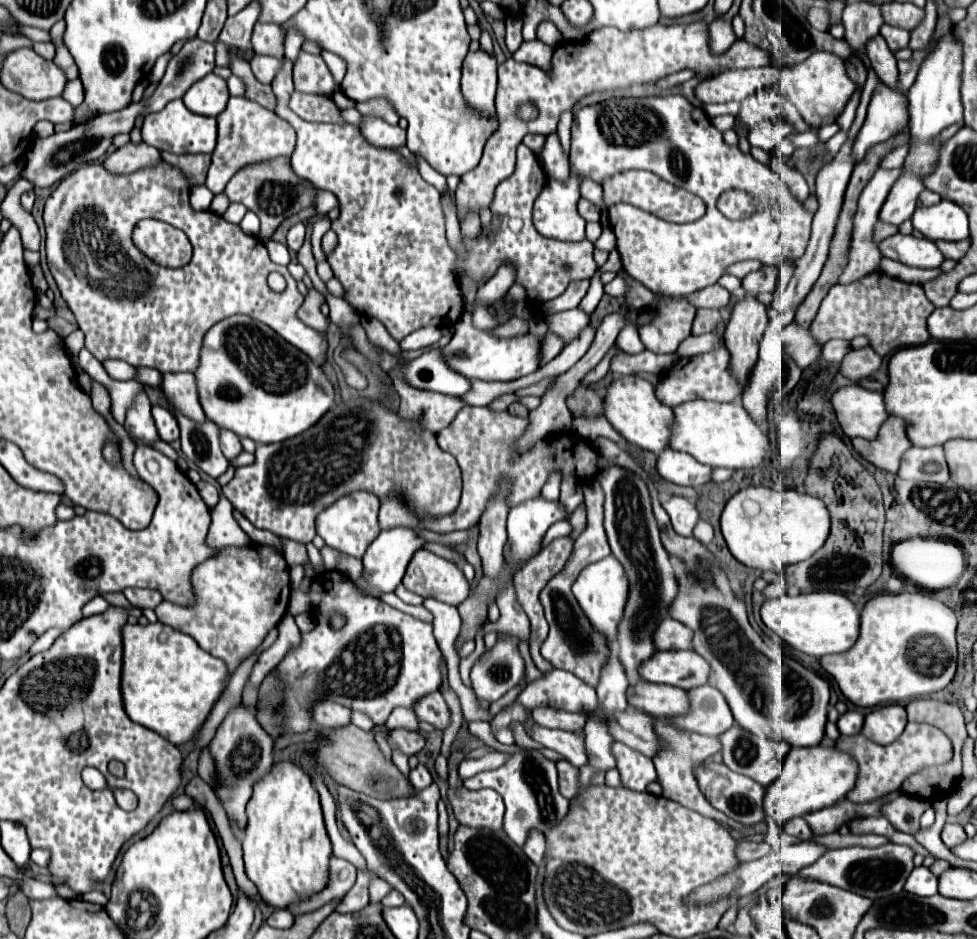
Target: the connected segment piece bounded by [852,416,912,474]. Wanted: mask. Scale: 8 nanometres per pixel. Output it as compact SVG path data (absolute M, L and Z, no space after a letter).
M890 416L884 422L884 426L880 428L880 434L876 436L876 440L868 442L864 438L852 438L852 446L864 460L874 464L876 468L896 474L902 454L912 444L906 438L904 420L896 418L896 416Z

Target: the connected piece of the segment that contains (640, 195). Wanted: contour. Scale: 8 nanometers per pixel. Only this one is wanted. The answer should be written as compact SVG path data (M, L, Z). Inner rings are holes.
M624 170L620 174L614 174L612 178L606 178L602 182L602 190L606 209L612 204L625 202L638 206L658 218L664 218L668 222L692 222L692 220L698 220L706 212L706 206L698 196L688 194L686 190L674 184L668 184L656 174L644 172L644 170Z

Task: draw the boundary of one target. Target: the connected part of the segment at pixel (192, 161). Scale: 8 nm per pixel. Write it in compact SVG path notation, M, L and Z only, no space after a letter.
M162 152L162 158L170 166L180 166L180 170L184 170L188 174L188 182L192 182L192 186L204 184L204 178L206 178L206 172L208 172L208 166L210 166L208 154L176 156L176 154L170 154L170 152Z

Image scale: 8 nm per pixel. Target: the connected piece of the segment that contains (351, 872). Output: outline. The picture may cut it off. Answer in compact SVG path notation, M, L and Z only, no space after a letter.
M332 856L330 858L330 868L328 868L328 886L320 892L314 894L314 898L306 898L304 902L296 902L296 906L290 906L288 912L296 918L308 912L314 912L318 908L322 908L324 904L332 902L332 900L340 900L342 896L346 896L346 892L354 886L356 882L356 868L342 858Z

